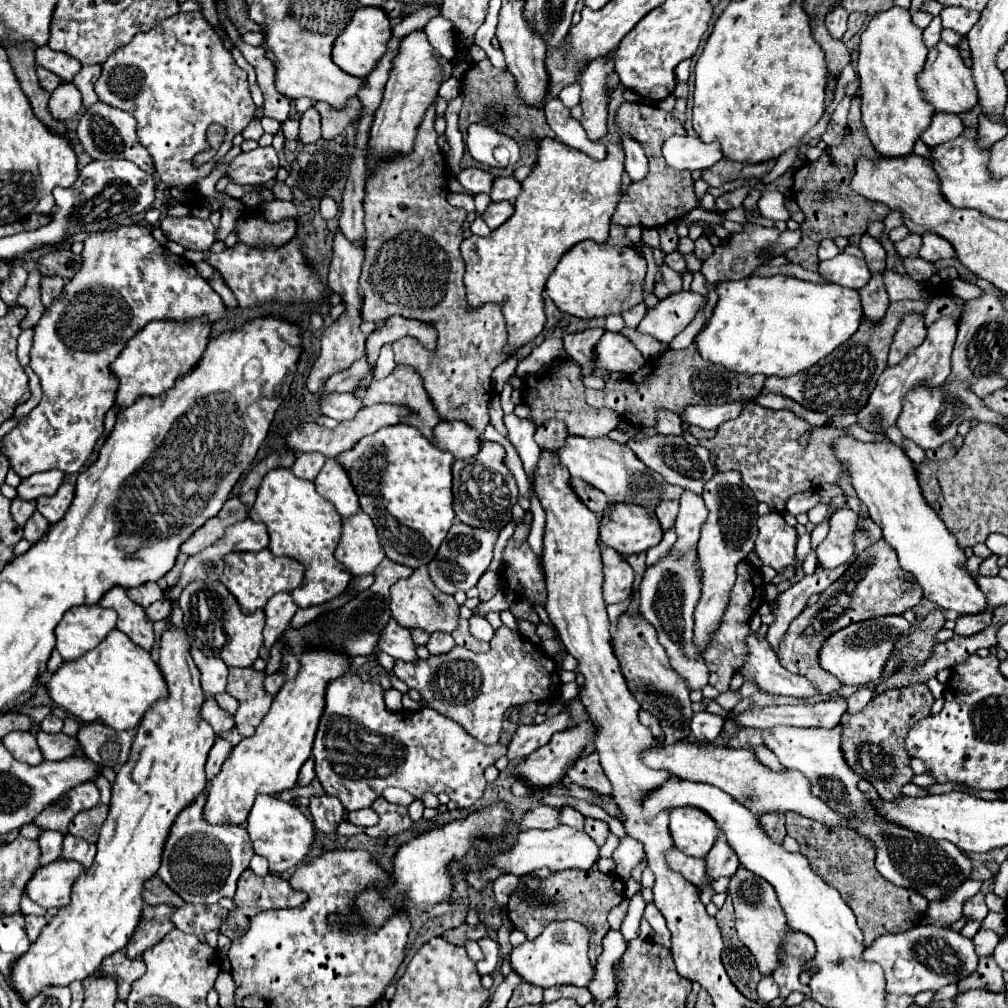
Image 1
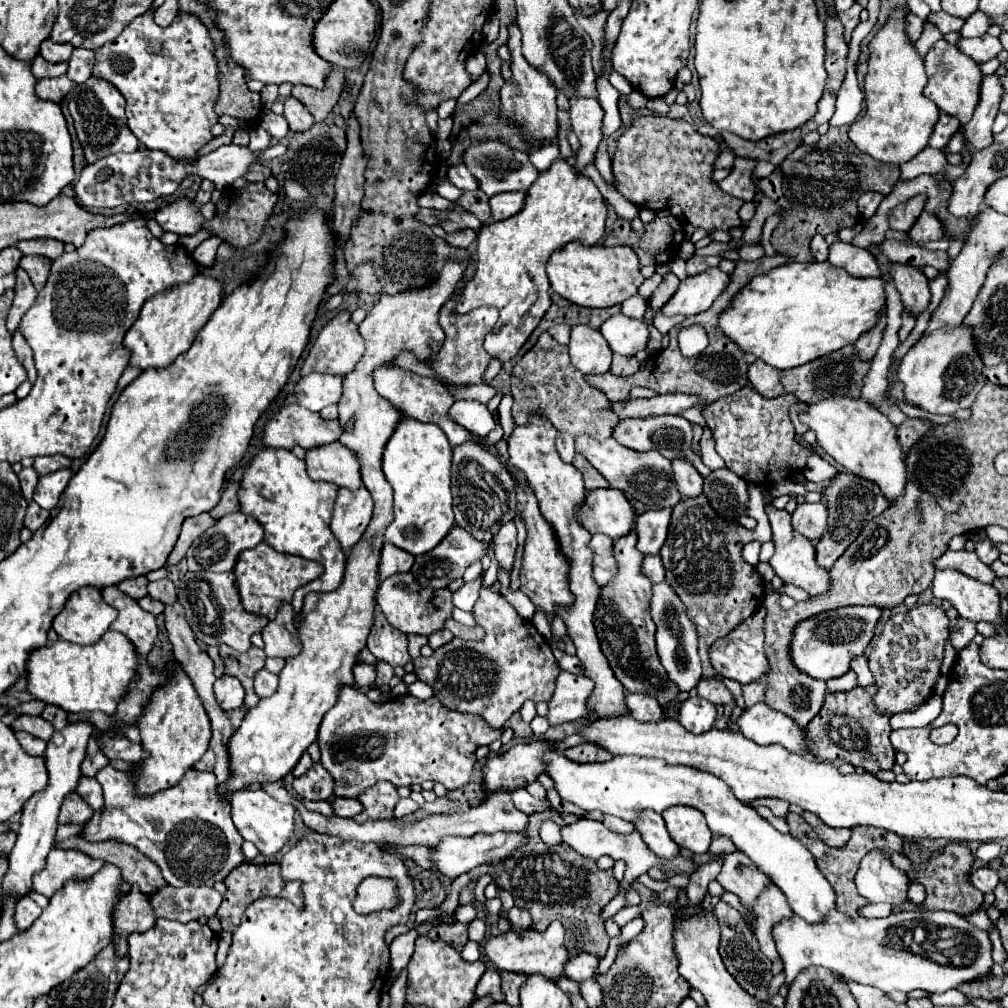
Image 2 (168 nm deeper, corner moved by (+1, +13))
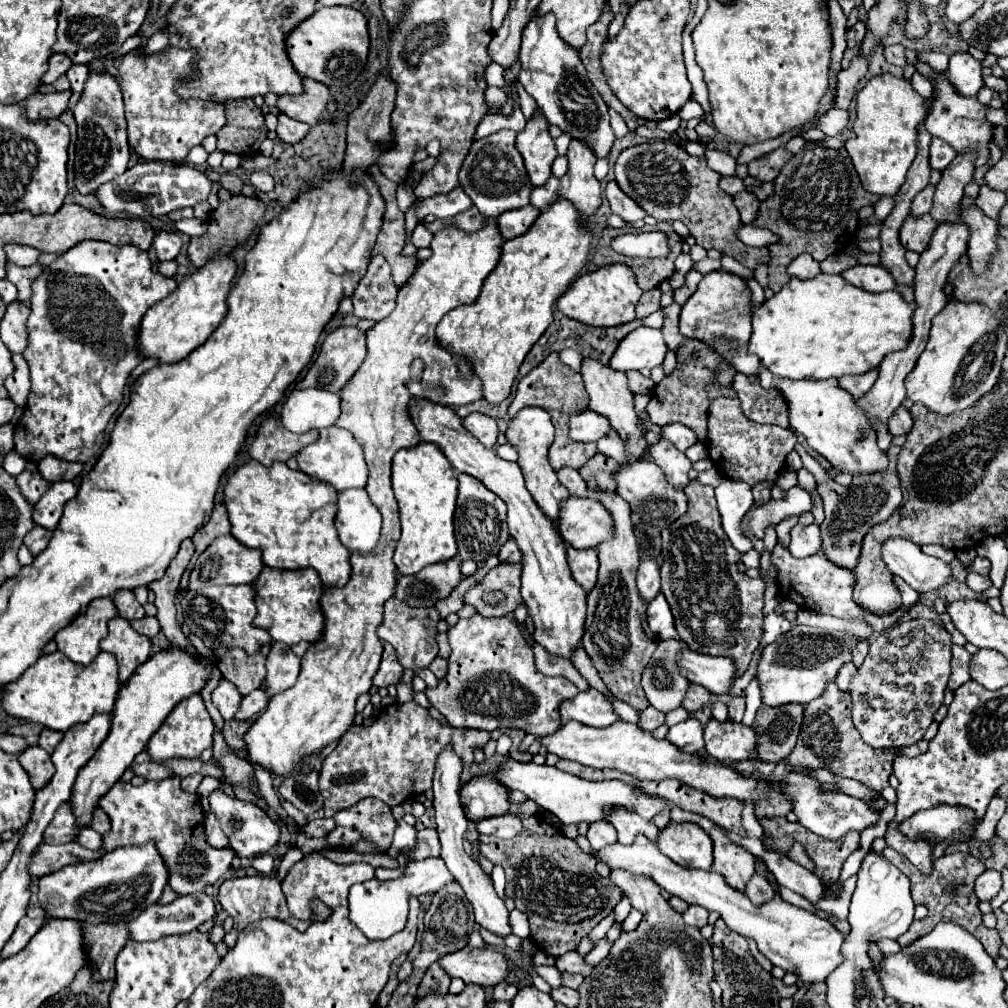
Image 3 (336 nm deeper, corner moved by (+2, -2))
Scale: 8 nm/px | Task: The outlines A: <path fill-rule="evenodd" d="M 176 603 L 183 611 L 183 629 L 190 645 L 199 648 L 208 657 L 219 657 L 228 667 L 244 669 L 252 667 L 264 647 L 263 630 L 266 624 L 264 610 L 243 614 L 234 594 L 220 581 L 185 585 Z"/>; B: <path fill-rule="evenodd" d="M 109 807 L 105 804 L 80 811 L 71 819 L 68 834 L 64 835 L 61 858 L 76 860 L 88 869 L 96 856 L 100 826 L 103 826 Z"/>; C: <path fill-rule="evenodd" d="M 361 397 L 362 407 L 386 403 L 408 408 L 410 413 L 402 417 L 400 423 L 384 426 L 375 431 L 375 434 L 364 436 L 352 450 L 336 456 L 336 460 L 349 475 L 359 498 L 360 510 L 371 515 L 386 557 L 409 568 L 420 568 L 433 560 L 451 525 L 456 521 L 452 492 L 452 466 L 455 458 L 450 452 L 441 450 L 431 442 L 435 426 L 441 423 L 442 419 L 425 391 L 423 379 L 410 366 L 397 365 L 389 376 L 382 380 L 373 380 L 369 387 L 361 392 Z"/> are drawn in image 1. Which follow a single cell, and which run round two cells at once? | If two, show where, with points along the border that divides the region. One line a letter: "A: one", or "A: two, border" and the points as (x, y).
A: one
B: two, border (68, 834), (71, 833), (95, 843)
C: two, border (400, 423), (414, 425), (430, 440)

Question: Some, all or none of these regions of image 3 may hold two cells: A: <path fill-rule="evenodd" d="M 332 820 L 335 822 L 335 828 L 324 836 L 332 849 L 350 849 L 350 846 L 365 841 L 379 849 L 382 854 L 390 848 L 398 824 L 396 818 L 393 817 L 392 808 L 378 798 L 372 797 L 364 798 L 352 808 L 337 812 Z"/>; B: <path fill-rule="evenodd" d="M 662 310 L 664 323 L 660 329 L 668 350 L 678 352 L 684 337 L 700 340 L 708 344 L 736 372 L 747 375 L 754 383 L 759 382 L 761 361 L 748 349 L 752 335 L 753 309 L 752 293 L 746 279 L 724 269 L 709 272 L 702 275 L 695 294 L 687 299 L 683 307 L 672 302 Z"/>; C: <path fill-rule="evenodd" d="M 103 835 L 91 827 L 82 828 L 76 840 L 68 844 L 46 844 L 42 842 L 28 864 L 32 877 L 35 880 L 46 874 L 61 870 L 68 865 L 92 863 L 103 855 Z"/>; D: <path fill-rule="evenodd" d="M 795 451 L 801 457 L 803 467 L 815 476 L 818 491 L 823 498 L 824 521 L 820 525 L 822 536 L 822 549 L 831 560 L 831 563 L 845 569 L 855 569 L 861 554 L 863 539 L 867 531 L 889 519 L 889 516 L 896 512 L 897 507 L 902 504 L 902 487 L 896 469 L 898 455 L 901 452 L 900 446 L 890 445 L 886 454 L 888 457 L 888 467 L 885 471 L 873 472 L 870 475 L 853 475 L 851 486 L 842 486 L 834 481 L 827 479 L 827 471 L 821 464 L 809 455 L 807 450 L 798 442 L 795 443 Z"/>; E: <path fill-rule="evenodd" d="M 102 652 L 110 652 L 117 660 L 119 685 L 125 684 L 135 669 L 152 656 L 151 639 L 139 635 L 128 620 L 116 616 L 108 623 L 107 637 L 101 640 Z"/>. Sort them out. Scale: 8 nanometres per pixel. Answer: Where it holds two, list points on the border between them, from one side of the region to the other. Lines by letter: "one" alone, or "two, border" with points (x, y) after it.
A: one
B: two, border (682, 307), (679, 311), (678, 327), (683, 337)
C: two, border (75, 841), (83, 847), (101, 851)
D: one
E: one

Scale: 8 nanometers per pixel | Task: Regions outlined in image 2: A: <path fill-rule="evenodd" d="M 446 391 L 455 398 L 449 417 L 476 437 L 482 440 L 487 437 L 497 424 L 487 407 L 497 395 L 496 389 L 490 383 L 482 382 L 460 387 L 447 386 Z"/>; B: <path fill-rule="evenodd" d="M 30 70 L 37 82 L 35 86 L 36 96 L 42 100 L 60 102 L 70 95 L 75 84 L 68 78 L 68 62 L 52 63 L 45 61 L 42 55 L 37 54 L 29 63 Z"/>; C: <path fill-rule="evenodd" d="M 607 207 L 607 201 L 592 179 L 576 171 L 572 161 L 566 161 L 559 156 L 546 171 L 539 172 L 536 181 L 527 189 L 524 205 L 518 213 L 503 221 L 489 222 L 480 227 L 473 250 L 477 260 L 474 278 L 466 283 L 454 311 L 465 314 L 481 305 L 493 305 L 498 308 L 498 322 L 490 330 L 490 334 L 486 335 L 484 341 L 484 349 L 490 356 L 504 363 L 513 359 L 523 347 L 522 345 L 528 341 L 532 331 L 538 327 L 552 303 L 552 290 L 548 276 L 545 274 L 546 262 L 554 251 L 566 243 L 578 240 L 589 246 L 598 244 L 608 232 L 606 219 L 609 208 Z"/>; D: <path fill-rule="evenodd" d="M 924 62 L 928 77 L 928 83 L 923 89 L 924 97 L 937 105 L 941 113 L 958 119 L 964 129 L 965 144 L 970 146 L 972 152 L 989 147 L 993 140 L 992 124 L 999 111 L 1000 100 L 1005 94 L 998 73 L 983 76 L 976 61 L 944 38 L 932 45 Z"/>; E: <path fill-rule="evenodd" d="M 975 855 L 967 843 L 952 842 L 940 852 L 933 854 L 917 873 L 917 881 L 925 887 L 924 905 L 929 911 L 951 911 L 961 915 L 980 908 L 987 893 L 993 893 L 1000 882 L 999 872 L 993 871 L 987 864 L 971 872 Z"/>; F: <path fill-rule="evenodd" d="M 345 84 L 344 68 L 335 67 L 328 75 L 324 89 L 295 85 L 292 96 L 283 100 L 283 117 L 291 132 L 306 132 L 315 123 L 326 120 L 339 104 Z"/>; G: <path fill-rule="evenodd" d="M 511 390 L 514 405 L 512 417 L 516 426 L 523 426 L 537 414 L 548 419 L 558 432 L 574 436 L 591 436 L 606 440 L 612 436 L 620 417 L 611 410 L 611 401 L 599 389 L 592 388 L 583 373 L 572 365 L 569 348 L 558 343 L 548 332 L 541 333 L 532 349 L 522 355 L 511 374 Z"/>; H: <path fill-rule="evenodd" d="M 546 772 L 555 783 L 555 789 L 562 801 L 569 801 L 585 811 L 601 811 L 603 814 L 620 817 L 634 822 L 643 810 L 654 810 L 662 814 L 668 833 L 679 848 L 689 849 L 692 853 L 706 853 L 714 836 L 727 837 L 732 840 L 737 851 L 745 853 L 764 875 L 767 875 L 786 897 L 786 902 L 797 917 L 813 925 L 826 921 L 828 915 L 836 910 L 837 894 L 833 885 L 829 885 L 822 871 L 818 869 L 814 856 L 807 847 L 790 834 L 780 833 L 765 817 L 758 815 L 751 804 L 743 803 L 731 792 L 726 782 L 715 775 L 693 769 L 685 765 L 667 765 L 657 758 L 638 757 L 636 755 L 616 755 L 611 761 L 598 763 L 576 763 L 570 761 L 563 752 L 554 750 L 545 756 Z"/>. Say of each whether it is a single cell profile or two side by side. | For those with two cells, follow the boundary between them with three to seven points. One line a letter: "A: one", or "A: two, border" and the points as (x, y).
A: two, border (455, 400), (470, 398), (486, 405)
B: two, border (64, 74), (39, 78), (37, 80)
C: one
D: two, border (982, 75), (977, 102), (971, 116), (963, 126)
E: two, border (971, 872), (968, 875), (969, 882), (984, 894)
F: two, border (292, 96), (295, 96), (317, 121)
G: one
H: two, border (662, 813), (672, 805), (686, 804), (695, 807), (705, 817), (713, 836)

